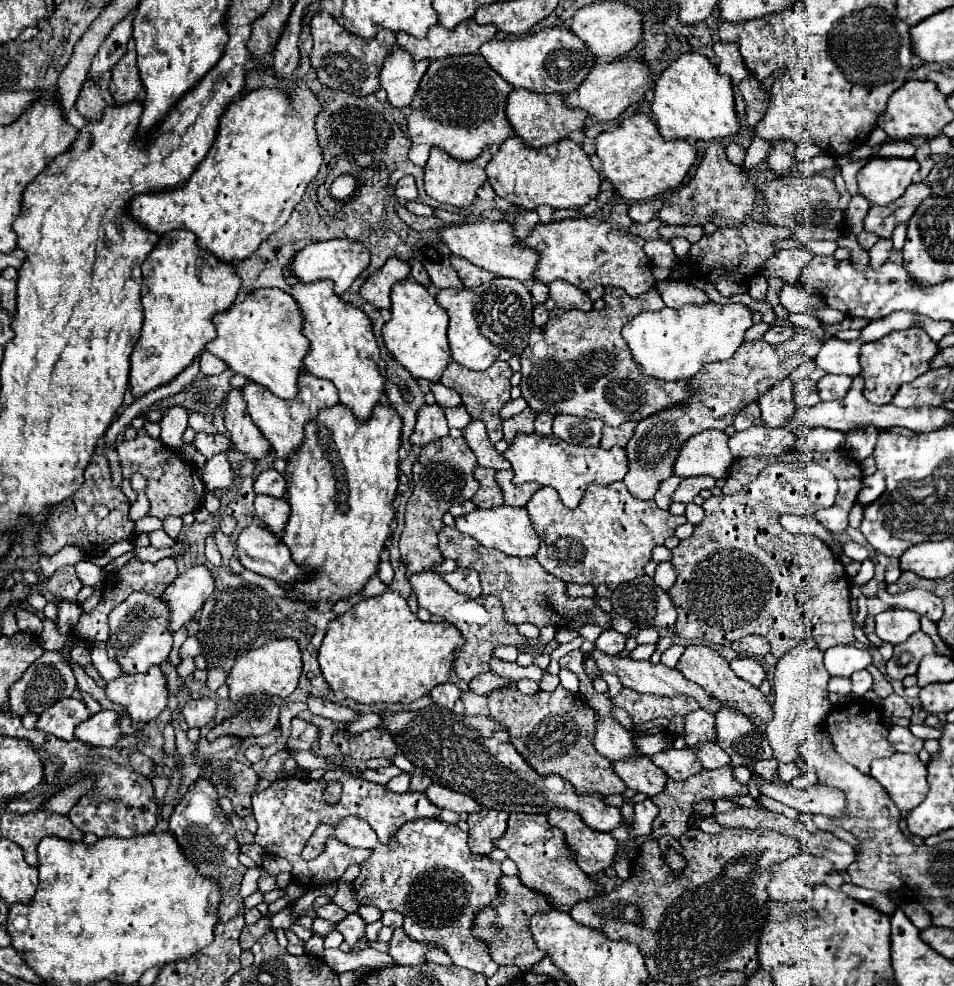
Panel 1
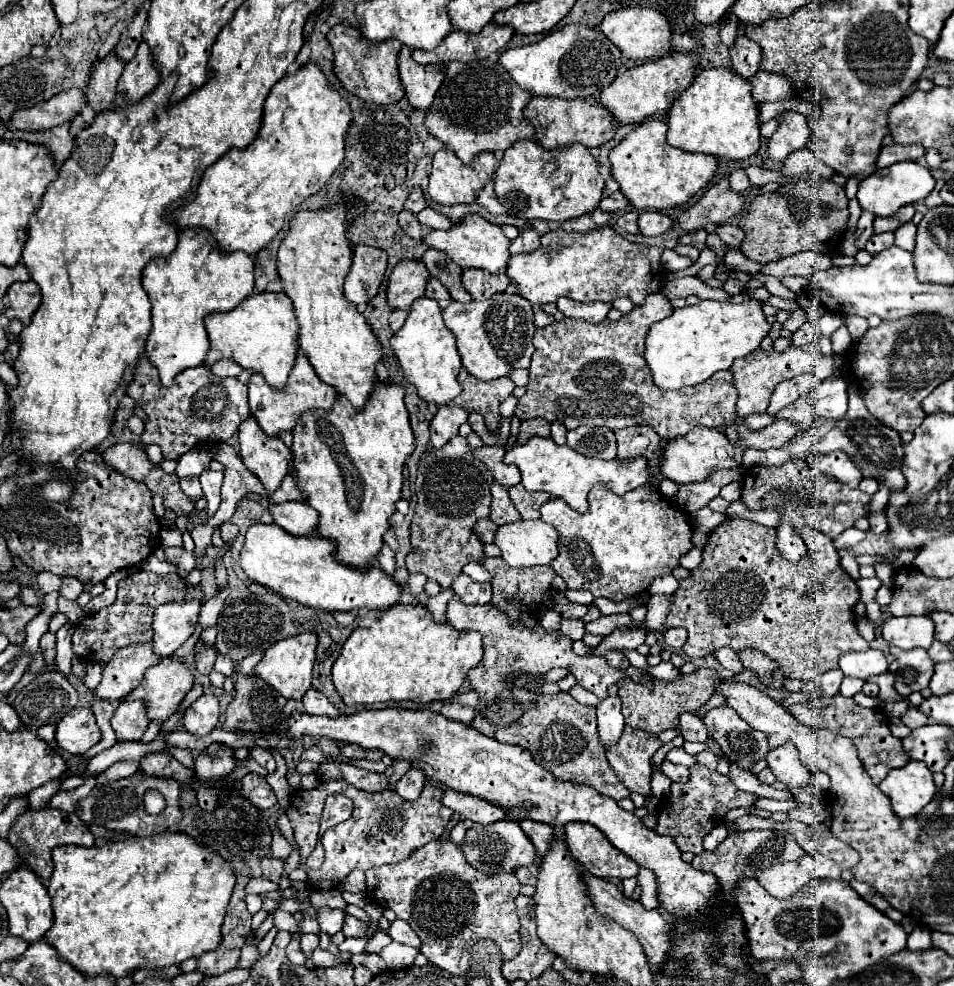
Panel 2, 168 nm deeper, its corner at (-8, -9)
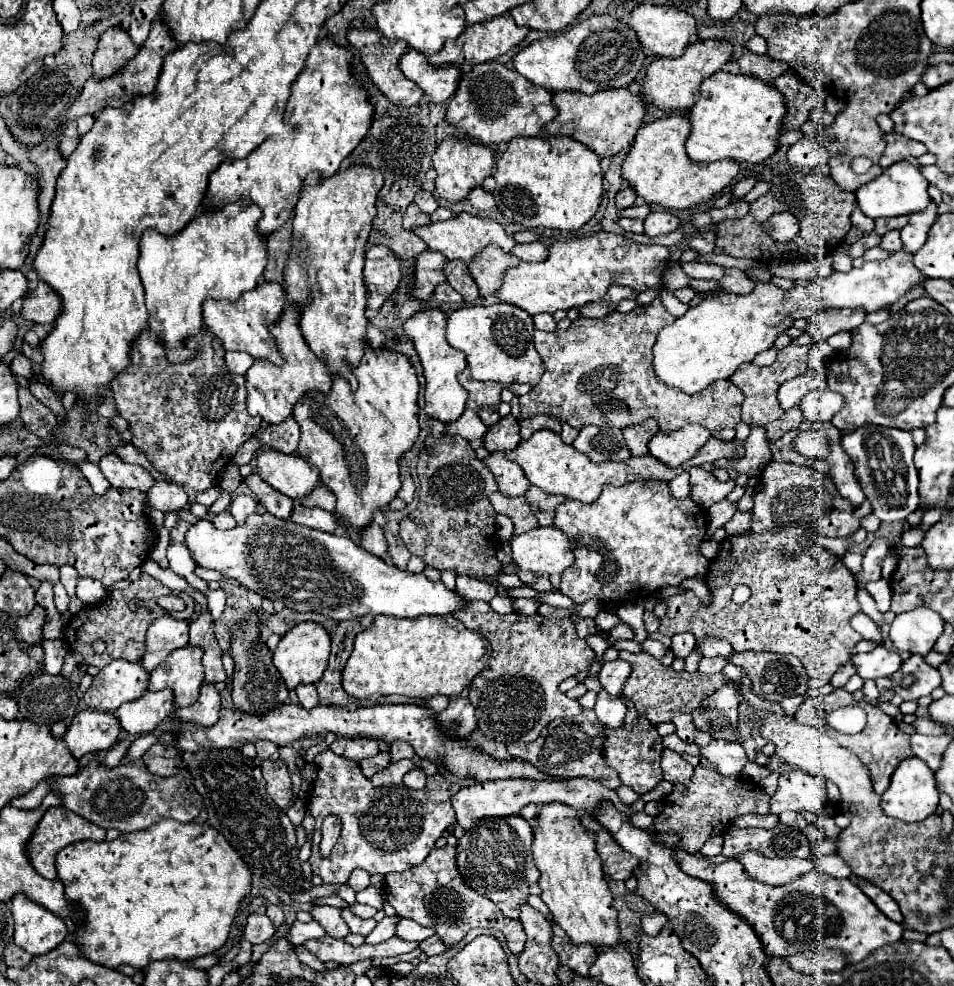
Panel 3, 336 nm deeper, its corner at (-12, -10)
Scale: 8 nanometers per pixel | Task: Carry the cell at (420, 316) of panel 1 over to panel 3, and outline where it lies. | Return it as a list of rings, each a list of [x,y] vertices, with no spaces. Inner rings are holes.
[[[426,308],[416,312],[412,318],[404,322],[404,332],[412,340],[426,378],[426,414],[438,418],[442,422],[454,422],[462,412],[468,398],[468,392],[458,382],[458,374],[466,368],[466,356],[454,350],[446,340],[446,316],[440,308]]]

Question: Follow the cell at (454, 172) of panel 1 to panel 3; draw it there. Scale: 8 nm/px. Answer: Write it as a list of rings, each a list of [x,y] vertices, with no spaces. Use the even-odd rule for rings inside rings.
[[[452,136],[444,138],[436,152],[432,154],[432,166],[438,172],[436,176],[436,192],[440,198],[448,200],[448,202],[460,202],[468,196],[470,190],[482,186],[484,178],[494,174],[494,166],[496,166],[496,156],[494,150],[488,146],[480,146],[480,144],[470,144],[470,142],[460,142]]]

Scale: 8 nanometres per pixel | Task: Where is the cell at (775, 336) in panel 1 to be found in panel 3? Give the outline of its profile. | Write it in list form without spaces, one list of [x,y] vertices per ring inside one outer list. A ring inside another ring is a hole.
[[[826,308],[808,318],[806,332],[814,342],[826,340],[828,336],[840,330],[852,330],[864,322],[864,310],[844,310],[844,308]]]

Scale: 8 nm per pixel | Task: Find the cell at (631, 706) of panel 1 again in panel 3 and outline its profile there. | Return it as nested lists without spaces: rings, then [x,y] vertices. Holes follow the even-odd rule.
[[[620,652],[620,658],[632,666],[632,674],[626,680],[622,694],[634,704],[636,712],[648,718],[650,724],[654,726],[662,722],[670,722],[678,712],[694,712],[696,708],[702,706],[704,698],[708,698],[710,694],[714,694],[716,690],[724,688],[730,682],[730,678],[724,672],[716,672],[716,674],[700,674],[700,672],[690,674],[686,670],[676,672],[672,668],[666,668],[660,660],[656,660],[646,652],[640,654]]]

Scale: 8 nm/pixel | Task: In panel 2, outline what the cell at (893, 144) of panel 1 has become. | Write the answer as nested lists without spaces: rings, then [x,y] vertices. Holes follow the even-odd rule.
[[[890,145],[890,147],[882,147],[880,157],[878,157],[878,167],[890,167],[894,163],[900,161],[918,161],[920,157],[924,157],[924,147],[922,145]]]

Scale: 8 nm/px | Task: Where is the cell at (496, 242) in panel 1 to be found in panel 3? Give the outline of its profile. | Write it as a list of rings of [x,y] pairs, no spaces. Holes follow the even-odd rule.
[[[466,212],[464,214],[458,214],[458,216],[450,218],[450,220],[444,220],[444,222],[434,222],[434,224],[428,224],[424,228],[416,228],[414,234],[420,236],[426,242],[428,250],[442,252],[448,260],[464,260],[468,264],[474,260],[474,256],[480,250],[484,250],[490,244],[498,244],[504,252],[510,252],[512,246],[516,244],[514,238],[508,236],[498,222],[494,222],[490,218],[472,216],[472,214],[466,214]]]

